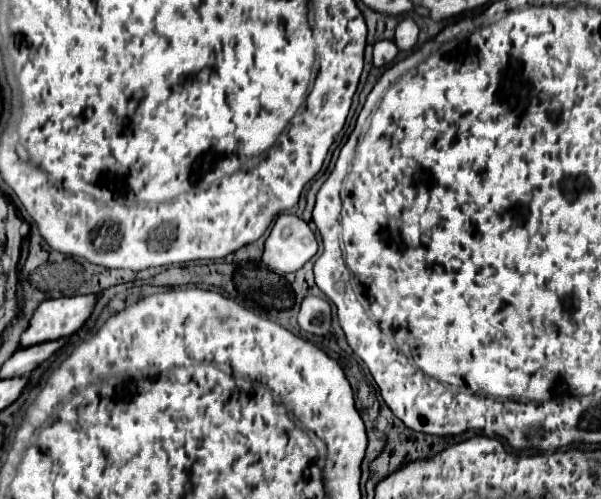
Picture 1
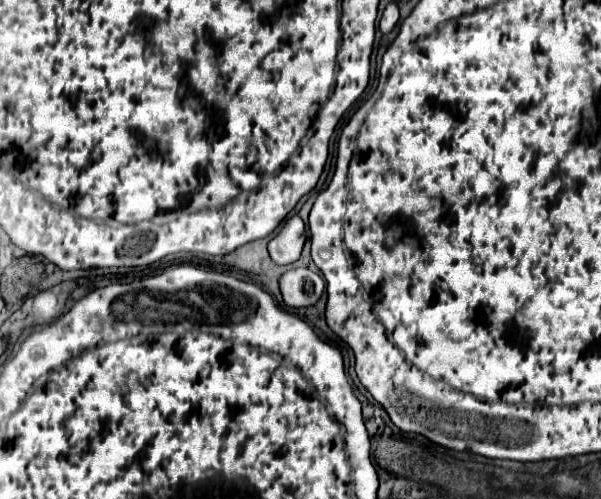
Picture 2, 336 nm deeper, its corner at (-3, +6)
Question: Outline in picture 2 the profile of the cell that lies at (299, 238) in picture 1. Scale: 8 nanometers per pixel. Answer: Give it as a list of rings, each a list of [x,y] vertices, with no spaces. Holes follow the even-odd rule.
[[[299,216],[289,218],[269,242],[269,254],[275,264],[293,264],[305,244],[305,226]]]

